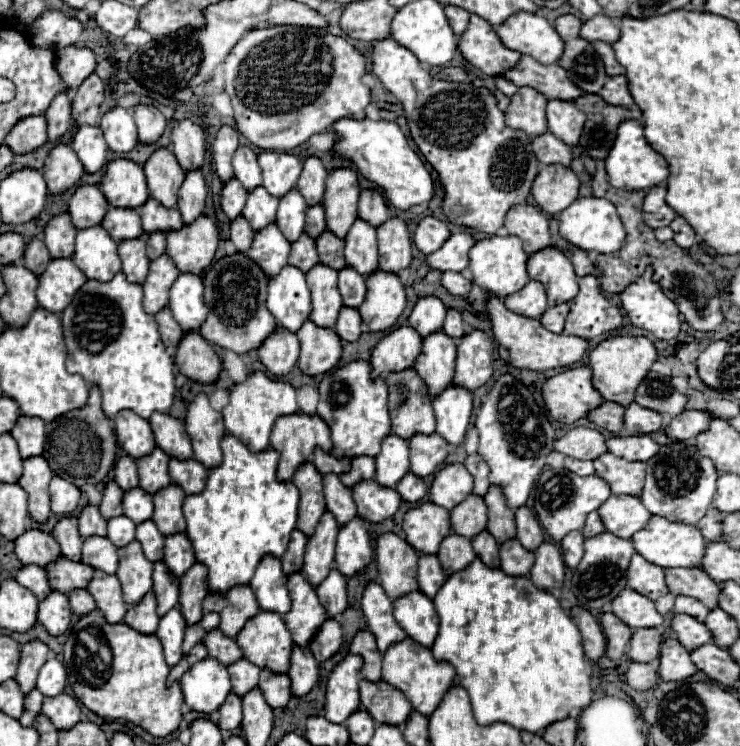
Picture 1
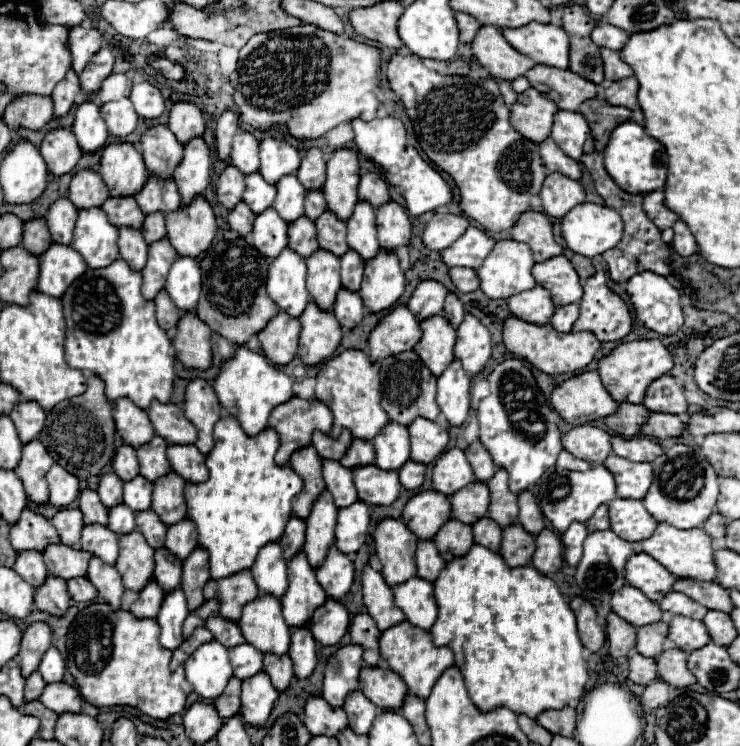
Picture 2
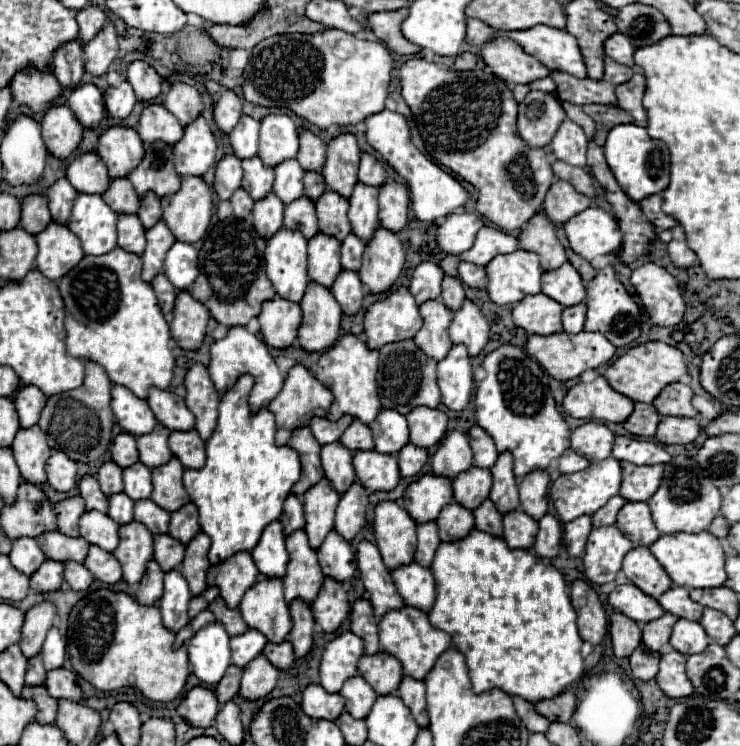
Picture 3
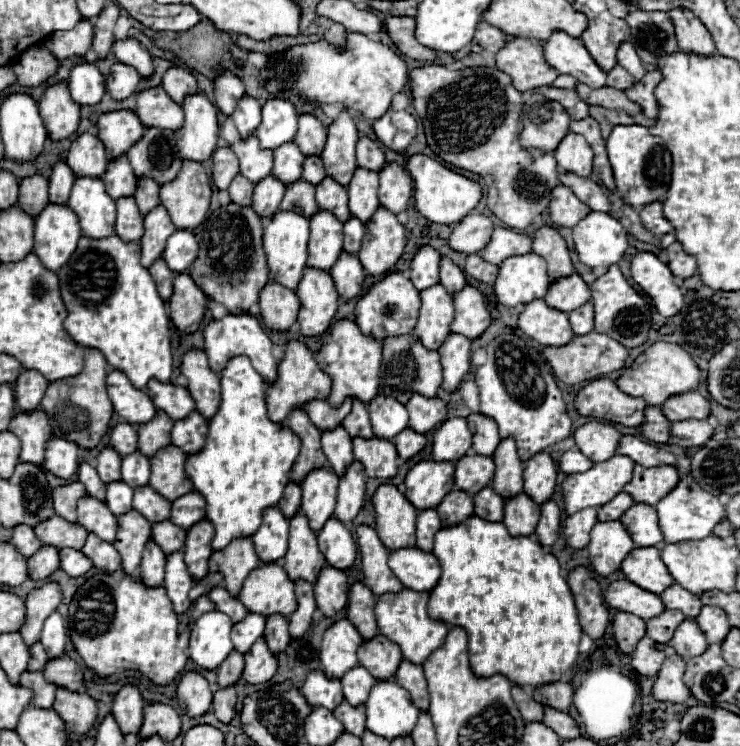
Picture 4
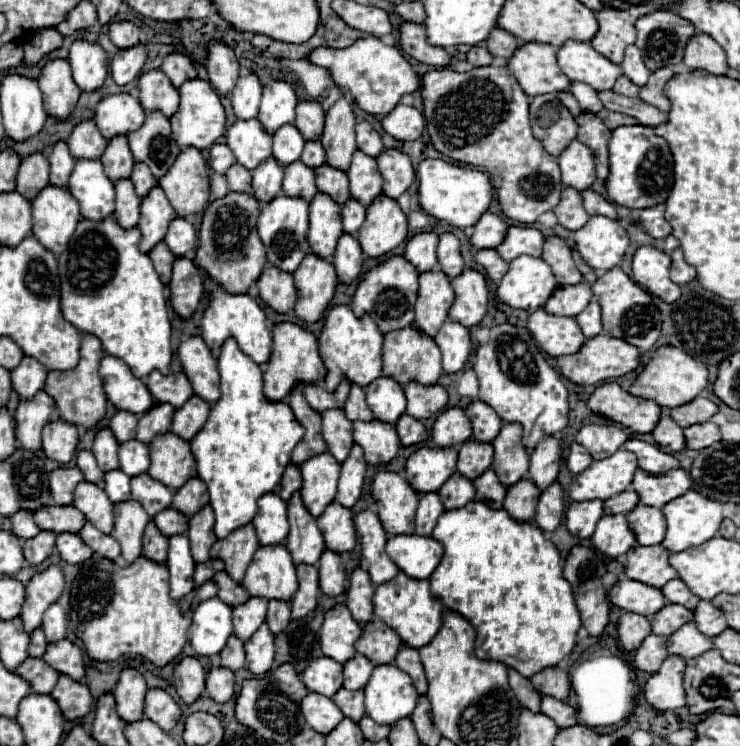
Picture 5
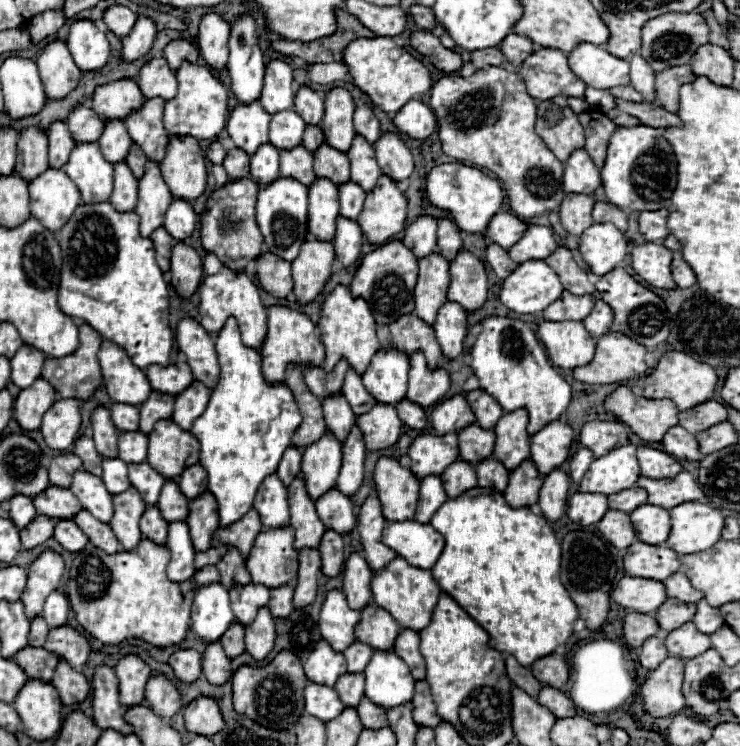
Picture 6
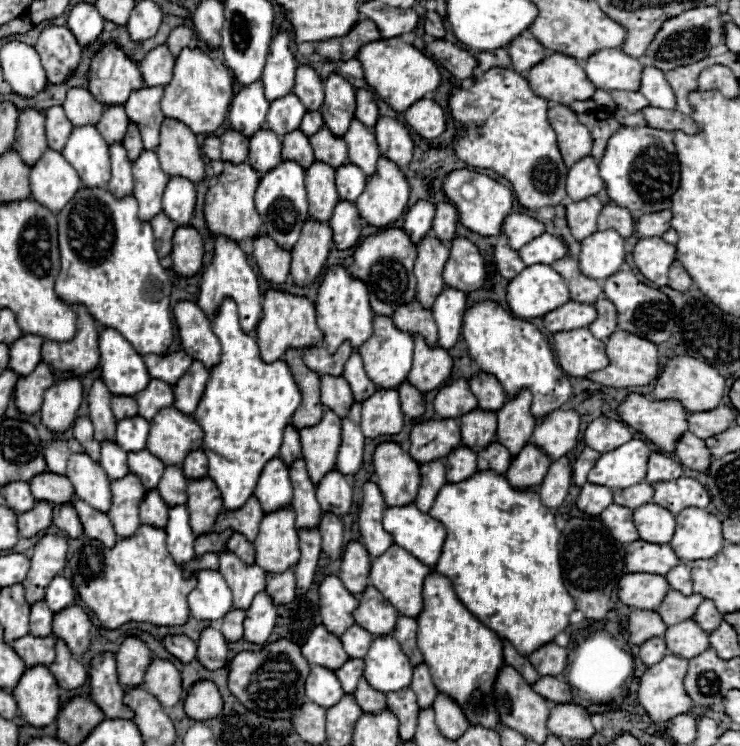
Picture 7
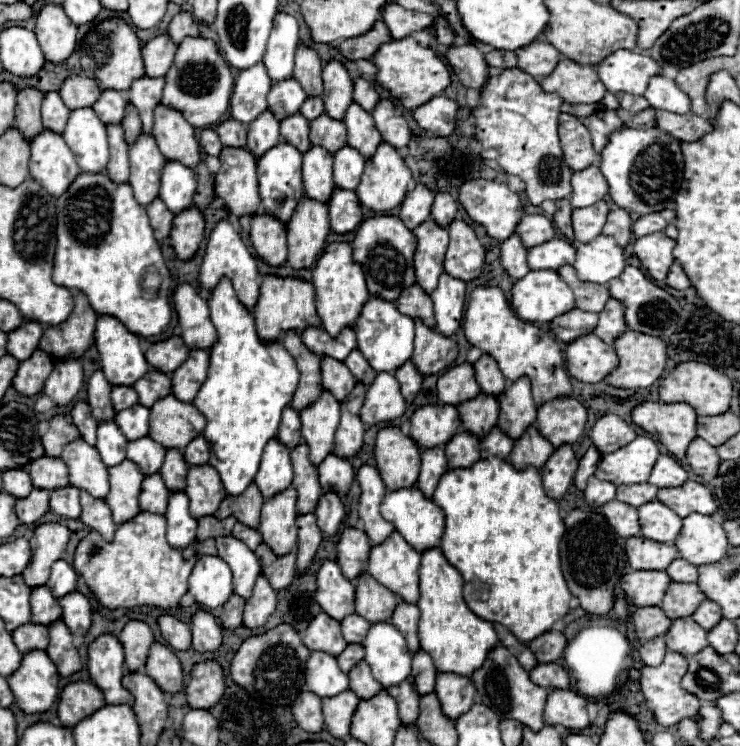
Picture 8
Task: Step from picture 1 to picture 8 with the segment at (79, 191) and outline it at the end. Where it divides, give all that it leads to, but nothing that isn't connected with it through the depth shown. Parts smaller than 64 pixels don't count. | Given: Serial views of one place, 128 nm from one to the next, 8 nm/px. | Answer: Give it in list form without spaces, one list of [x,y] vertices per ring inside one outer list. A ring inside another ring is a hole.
[[[70,74],[62,82],[60,96],[62,96],[64,104],[70,110],[74,110],[74,108],[92,106],[100,98],[100,88],[92,78],[86,78],[80,74]]]

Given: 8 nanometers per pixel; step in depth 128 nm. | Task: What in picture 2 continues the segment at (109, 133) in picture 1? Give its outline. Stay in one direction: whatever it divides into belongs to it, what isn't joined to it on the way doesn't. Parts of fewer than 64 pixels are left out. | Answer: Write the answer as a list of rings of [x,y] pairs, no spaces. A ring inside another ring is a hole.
[[[128,96],[116,100],[116,102],[106,102],[100,106],[100,114],[104,116],[104,122],[108,126],[108,132],[122,138],[128,136],[136,124],[138,124],[138,114],[134,110],[134,104]]]

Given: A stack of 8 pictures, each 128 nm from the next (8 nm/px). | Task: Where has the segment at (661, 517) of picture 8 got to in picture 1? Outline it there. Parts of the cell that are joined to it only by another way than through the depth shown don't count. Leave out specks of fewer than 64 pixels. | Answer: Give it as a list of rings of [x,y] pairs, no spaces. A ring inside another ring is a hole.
[[[610,496],[598,508],[598,514],[606,532],[612,532],[618,538],[632,538],[650,520],[650,512],[636,496]]]

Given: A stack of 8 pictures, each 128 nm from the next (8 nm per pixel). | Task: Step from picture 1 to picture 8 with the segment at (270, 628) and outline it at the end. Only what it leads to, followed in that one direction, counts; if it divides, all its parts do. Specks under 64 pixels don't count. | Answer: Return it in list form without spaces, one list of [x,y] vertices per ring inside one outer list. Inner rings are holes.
[[[290,486],[262,506],[260,534],[276,556],[284,556],[296,548],[296,490]]]

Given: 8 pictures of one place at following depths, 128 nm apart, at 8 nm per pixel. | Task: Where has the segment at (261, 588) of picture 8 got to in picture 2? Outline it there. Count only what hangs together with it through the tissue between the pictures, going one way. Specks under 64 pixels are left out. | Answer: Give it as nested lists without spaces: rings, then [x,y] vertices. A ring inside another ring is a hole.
[[[258,672],[256,676],[242,682],[242,708],[240,716],[244,722],[262,726],[276,702],[276,690],[266,672]]]

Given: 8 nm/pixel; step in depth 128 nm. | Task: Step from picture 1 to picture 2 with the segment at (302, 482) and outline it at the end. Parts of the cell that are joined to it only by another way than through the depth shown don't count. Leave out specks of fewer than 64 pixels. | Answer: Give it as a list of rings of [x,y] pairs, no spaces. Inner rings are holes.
[[[304,446],[300,450],[296,450],[290,458],[292,468],[302,476],[304,480],[304,488],[300,492],[300,496],[292,498],[292,508],[296,512],[298,518],[306,520],[310,514],[312,504],[316,502],[316,498],[320,496],[320,492],[324,490],[324,480],[322,480],[322,460],[316,452],[316,448]]]

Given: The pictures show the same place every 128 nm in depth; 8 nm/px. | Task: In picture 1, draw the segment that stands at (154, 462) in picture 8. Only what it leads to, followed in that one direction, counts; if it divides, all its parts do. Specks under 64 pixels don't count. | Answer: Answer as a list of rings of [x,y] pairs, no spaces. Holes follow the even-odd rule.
[[[144,520],[144,524],[136,526],[136,540],[142,544],[142,550],[148,560],[158,562],[162,558],[162,548],[164,548],[164,536],[156,528],[152,520]]]

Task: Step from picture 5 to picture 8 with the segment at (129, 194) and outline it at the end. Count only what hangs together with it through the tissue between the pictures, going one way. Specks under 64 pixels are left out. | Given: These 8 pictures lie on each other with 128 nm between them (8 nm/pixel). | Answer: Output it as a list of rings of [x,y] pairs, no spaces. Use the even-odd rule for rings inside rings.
[[[108,124],[108,144],[110,144],[110,160],[108,160],[108,176],[122,184],[130,176],[128,166],[128,144],[124,140],[122,124]]]

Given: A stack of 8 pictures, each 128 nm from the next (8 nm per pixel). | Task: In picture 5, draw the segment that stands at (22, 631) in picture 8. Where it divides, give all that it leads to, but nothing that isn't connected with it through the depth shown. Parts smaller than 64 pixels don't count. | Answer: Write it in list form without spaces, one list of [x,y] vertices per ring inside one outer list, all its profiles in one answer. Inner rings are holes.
[[[32,656],[24,664],[20,664],[16,674],[22,674],[22,678],[28,680],[32,690],[38,694],[50,694],[54,690],[56,680],[58,680],[58,670],[48,666],[44,662],[44,658],[36,660]]]

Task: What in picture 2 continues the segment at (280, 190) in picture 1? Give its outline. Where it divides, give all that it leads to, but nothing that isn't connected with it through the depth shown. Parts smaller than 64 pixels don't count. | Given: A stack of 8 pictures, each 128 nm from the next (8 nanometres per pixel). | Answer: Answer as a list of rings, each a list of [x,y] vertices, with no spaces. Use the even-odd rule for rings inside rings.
[[[284,132],[260,140],[260,174],[270,184],[276,184],[284,174],[294,174],[300,162],[300,152],[286,140]]]

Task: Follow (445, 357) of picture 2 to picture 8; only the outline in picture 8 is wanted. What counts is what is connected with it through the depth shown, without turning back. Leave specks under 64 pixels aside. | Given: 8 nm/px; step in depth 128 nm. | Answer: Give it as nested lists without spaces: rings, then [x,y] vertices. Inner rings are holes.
[[[432,218],[416,226],[414,234],[418,238],[416,256],[414,256],[416,282],[420,282],[420,286],[426,288],[428,294],[432,294],[438,286],[438,276],[444,272],[442,260],[450,242],[450,234],[446,228],[436,226]]]

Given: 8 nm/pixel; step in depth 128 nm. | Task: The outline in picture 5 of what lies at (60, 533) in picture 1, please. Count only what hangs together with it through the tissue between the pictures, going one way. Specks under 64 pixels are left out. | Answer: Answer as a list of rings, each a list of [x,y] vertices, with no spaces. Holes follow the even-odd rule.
[[[56,468],[48,474],[48,480],[54,504],[68,506],[74,502],[74,488],[84,480],[84,476],[78,468]]]

